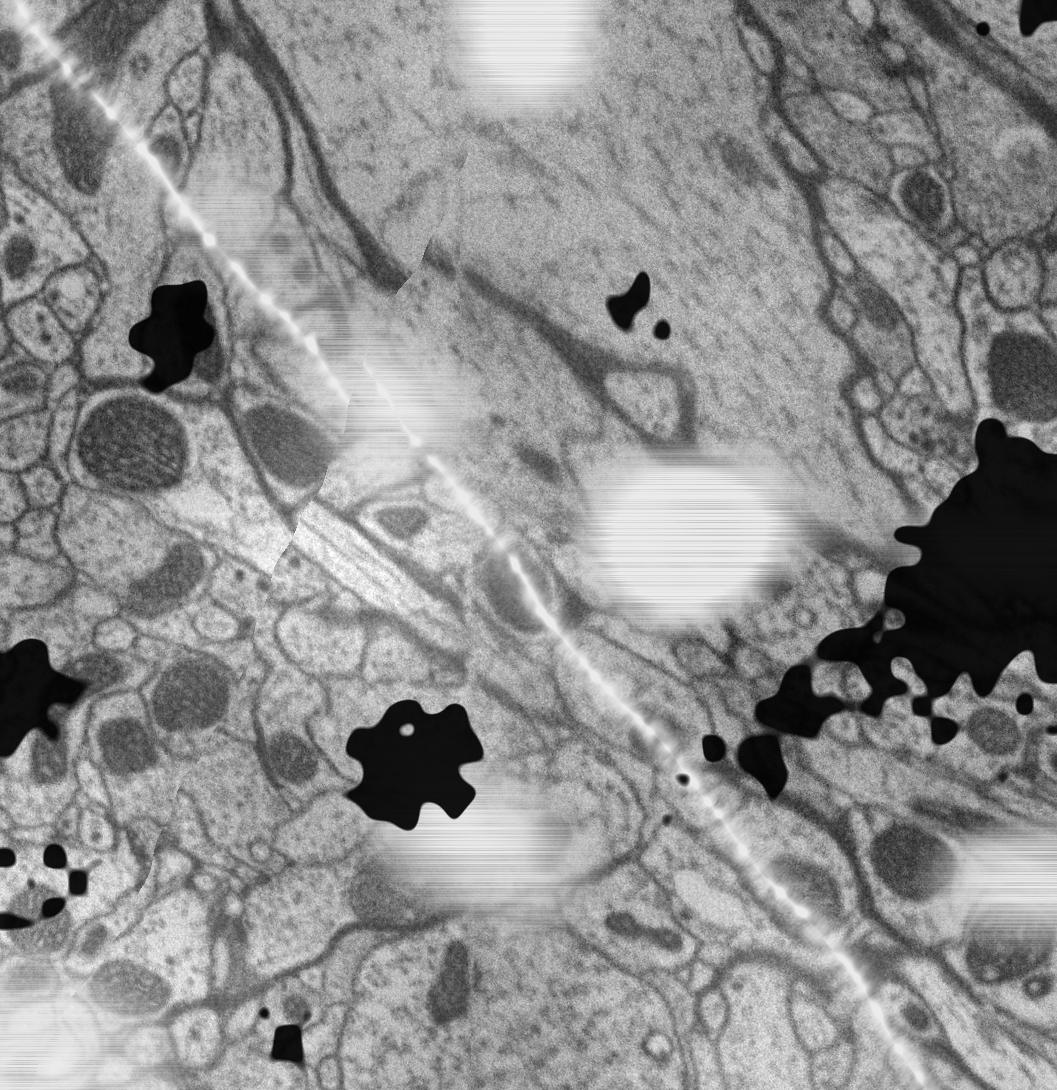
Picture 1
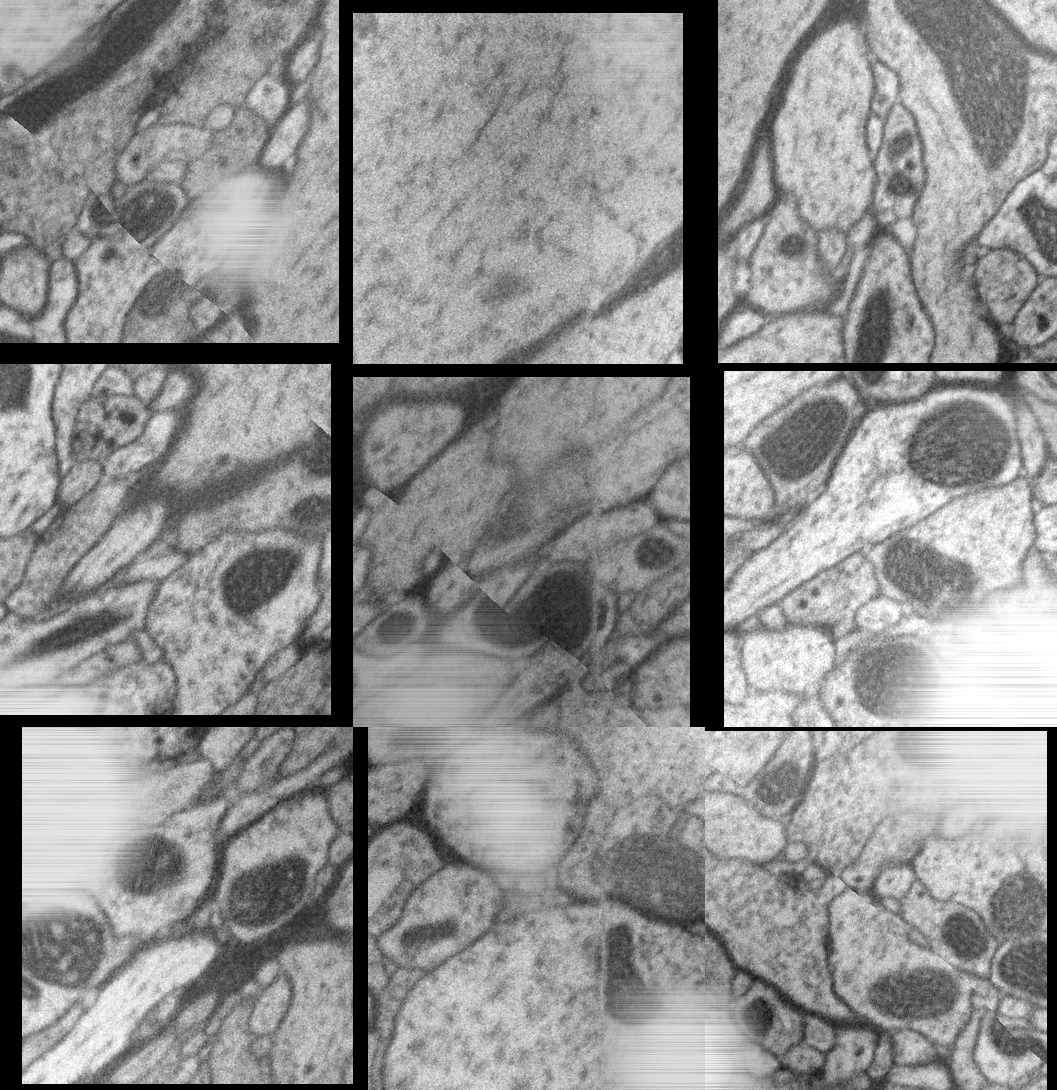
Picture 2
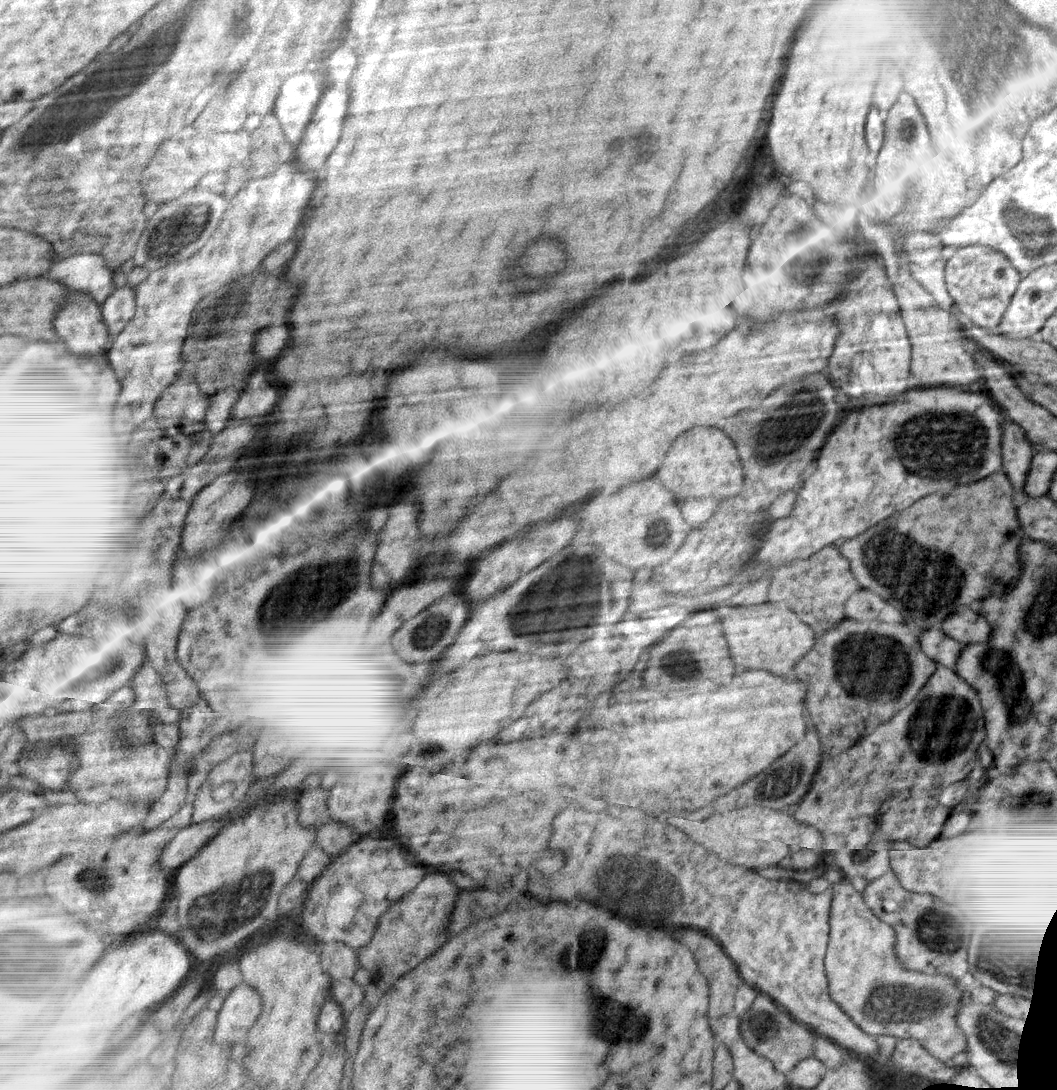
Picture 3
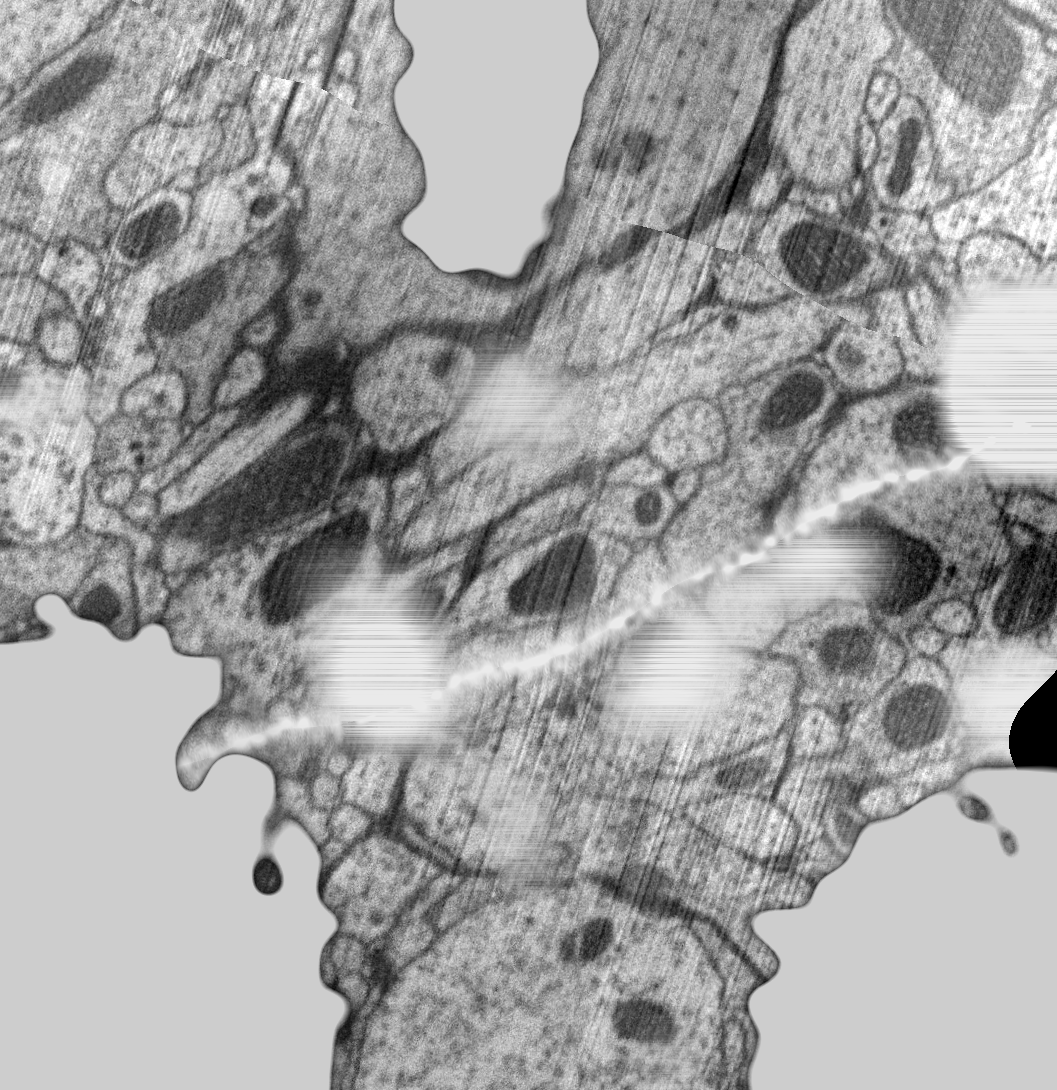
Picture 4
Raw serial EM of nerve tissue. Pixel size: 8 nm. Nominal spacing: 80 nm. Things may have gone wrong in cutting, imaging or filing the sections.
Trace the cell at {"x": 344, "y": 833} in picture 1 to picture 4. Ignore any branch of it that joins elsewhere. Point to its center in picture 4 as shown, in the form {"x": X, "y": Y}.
{"x": 762, "y": 830}

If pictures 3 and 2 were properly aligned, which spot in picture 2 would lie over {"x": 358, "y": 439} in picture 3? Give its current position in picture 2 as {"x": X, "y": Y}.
{"x": 297, "y": 418}

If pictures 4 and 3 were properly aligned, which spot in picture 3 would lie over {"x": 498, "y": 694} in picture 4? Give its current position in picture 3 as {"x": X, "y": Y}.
{"x": 527, "y": 708}

